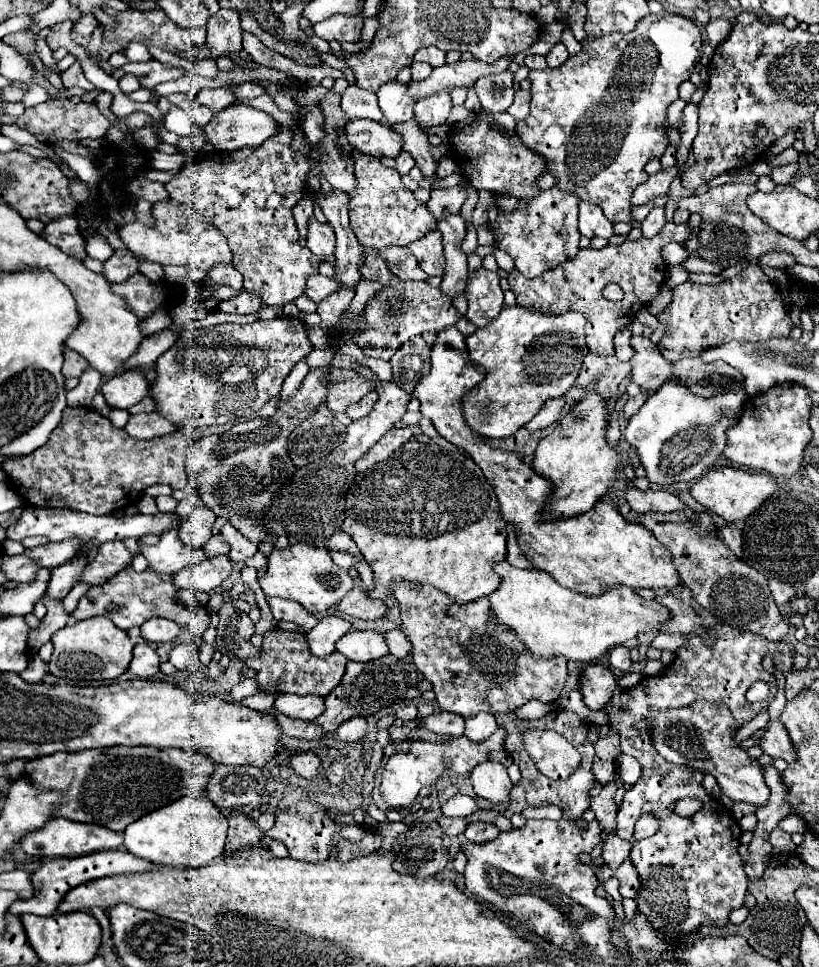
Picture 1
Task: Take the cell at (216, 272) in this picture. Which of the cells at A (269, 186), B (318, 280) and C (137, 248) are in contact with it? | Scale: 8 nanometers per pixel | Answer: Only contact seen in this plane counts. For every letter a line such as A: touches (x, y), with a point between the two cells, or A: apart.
A: touches (240, 273)
B: apart
C: touches (219, 263)

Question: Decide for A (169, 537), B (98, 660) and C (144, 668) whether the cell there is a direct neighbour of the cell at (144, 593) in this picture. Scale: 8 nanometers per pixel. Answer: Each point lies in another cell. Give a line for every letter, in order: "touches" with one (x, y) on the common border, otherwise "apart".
A: touches (160, 572)
B: touches (103, 616)
C: apart

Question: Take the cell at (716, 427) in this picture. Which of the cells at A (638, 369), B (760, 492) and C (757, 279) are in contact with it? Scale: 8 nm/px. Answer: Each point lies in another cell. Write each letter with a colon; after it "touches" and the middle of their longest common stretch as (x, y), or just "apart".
A: touches (661, 385)
B: touches (704, 474)
C: apart

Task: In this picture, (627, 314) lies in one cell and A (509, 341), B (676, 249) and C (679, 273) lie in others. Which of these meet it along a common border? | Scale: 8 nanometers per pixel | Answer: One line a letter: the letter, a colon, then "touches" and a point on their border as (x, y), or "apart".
A: touches (559, 313)
B: touches (664, 246)
C: touches (666, 275)

